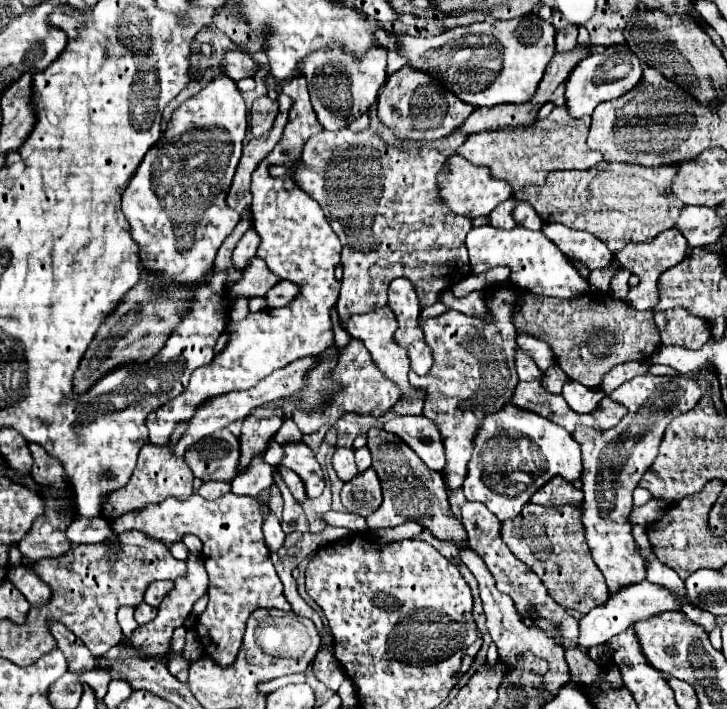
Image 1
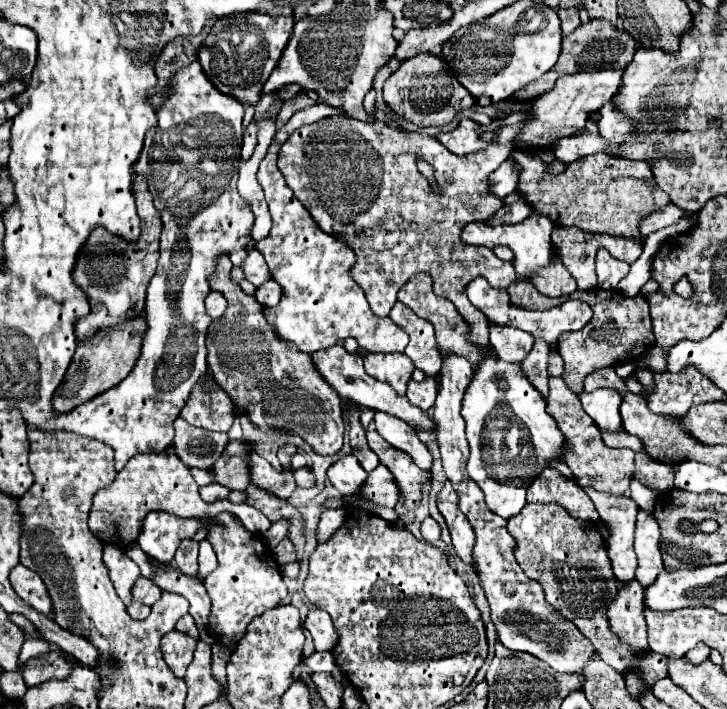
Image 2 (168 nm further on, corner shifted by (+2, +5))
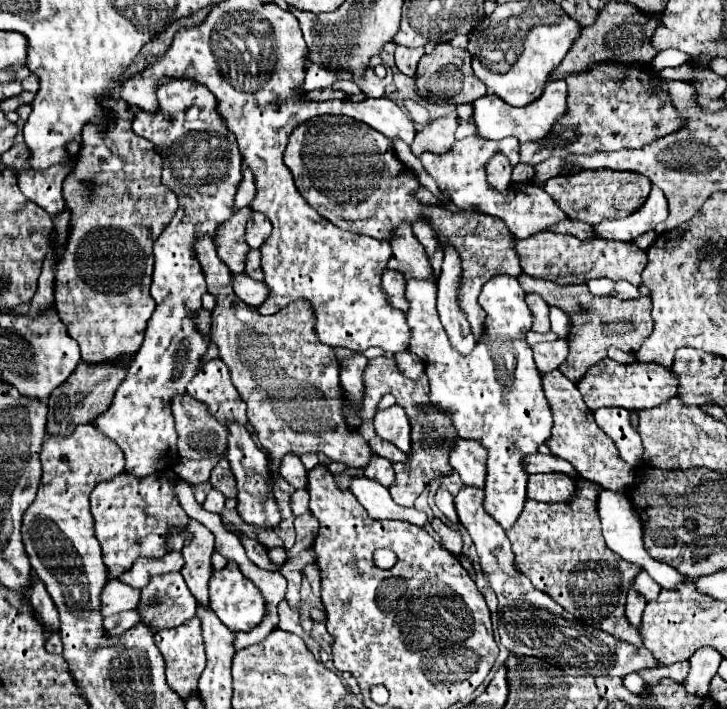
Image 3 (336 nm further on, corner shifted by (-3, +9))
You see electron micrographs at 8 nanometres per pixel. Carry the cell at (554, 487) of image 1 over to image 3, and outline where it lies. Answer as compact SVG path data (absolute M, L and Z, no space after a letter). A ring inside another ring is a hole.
M533 474L527 482L527 496L539 502L563 502L575 496L575 484L565 474Z

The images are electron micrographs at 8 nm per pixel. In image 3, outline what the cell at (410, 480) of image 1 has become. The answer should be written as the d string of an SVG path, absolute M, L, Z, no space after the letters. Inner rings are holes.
M371 438L369 440L369 446L371 446L371 450L377 456L387 458L389 462L401 462L401 460L407 458L407 454L405 452L397 452L397 448L393 448L393 444L385 444L383 440L377 440L377 438Z

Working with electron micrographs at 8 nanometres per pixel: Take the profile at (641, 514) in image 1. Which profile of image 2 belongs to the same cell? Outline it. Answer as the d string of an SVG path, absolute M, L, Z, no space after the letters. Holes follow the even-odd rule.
M586 490L590 500L594 502L600 520L608 526L610 538L606 542L608 556L612 560L612 568L616 578L630 580L636 570L636 553L634 551L634 535L638 506L628 496L608 496L604 492Z

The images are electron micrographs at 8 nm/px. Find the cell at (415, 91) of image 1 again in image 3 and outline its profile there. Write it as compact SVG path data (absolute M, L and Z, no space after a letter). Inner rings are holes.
M439 44L435 46L430 54L425 54L418 63L415 84L422 96L433 96L433 94L445 93L450 96L451 102L455 105L471 104L477 100L477 96L483 96L485 84L475 76L471 68L473 56L467 50L453 48L451 44Z

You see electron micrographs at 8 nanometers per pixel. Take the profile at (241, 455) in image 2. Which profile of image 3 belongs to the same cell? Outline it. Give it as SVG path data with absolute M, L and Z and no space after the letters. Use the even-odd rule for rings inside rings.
M221 460L221 464L217 464L217 468L213 468L209 484L219 490L225 498L235 498L237 496L237 488L235 488L235 478L231 474L229 462Z

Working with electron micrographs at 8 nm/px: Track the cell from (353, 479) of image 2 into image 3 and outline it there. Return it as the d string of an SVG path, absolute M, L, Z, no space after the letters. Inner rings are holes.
M355 478L351 482L351 492L373 520L407 520L415 526L423 526L427 520L423 512L395 504L387 488L381 488L381 484L367 478Z

